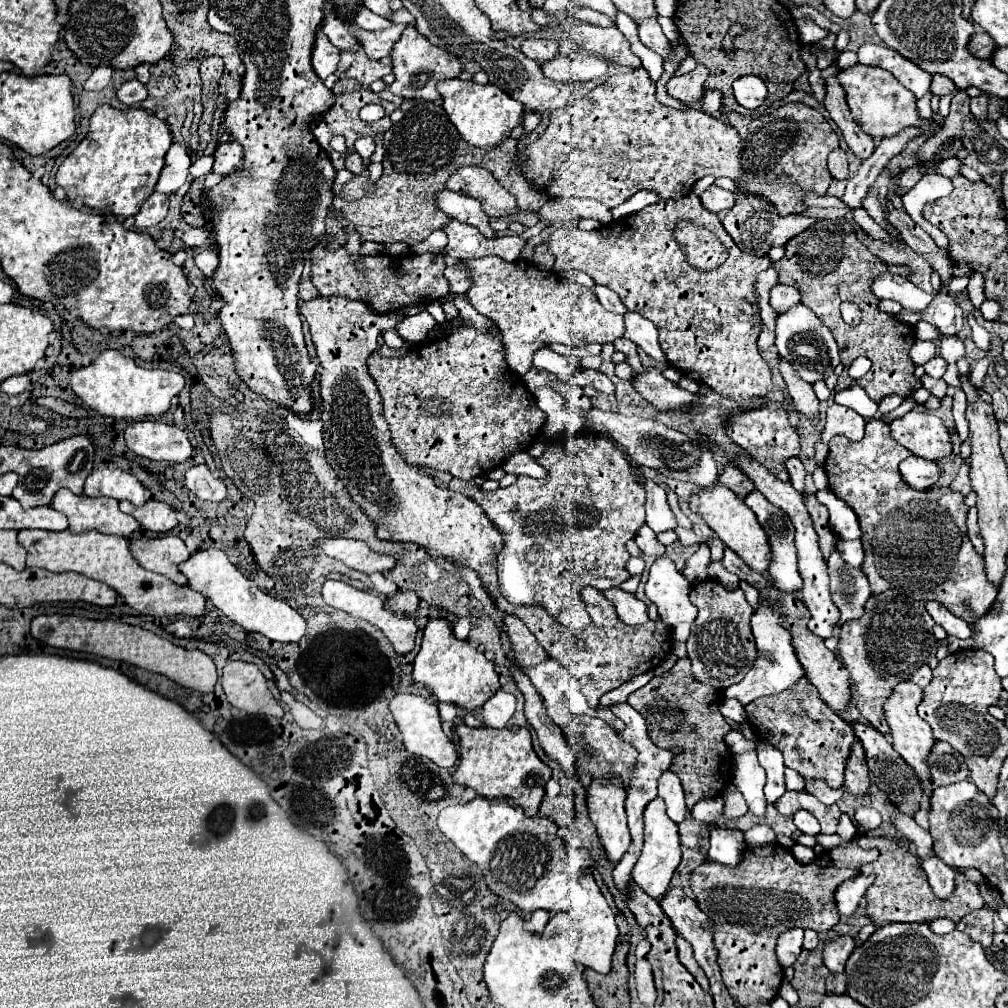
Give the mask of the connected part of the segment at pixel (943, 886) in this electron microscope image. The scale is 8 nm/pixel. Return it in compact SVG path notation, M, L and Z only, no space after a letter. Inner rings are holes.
M929 856L929 858L923 858L921 862L927 878L929 878L929 884L935 892L937 898L947 898L951 896L951 892L955 892L955 870L949 868L947 864L943 864L937 856Z

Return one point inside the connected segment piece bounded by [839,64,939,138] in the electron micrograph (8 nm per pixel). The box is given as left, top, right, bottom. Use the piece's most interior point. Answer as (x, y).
(879, 104)

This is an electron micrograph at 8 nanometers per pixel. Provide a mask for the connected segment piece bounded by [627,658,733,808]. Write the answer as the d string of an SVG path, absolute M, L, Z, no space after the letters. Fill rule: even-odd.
M679 658L669 672L653 676L643 688L631 692L627 702L647 720L647 730L653 744L659 748L677 744L683 748L683 754L673 758L671 770L681 778L687 808L703 798L717 798L723 794L725 784L731 780L733 764L733 756L725 746L725 734L731 732L731 726L719 712L719 692L695 680L689 658Z

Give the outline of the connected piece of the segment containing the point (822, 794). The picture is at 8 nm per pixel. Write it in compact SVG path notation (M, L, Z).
M809 779L805 784L805 789L813 794L817 800L821 800L827 806L837 803L837 800L843 796L843 788L831 790L823 780Z

